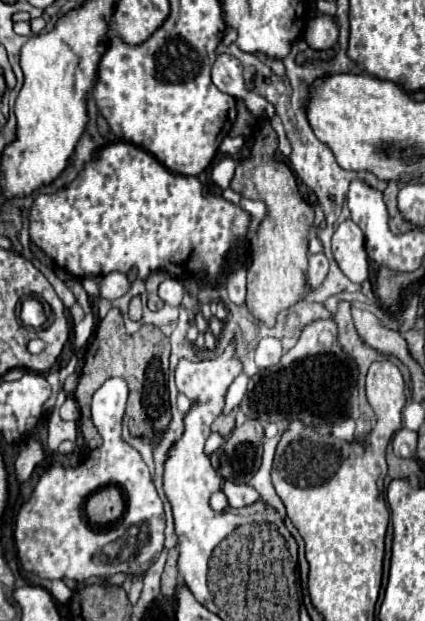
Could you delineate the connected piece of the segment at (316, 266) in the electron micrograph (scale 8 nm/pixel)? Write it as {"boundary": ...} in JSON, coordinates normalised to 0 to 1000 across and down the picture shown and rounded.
{"boundary":[[[760,407],[746,411],[727,411],[727,433],[722,433],[722,465],[741,469],[755,462],[765,443],[774,433],[774,420]]]}

